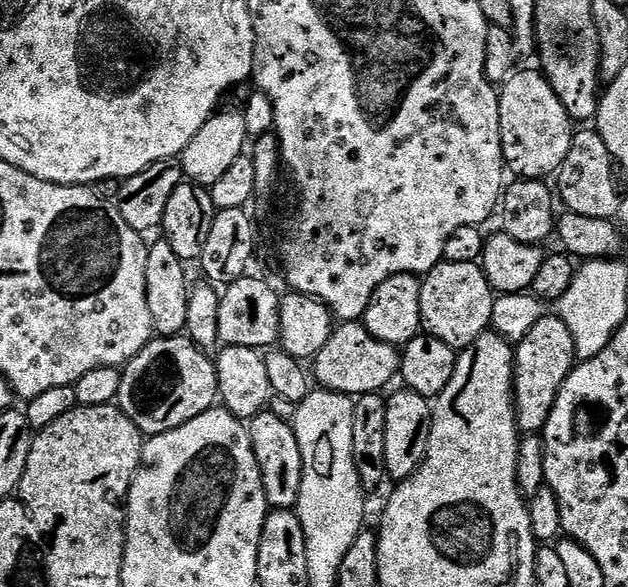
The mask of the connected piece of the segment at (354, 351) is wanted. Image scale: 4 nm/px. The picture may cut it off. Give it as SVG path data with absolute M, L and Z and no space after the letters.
M361 321L338 324L331 339L327 339L327 347L317 353L311 365L312 376L320 388L329 389L333 393L345 393L354 399L368 393L385 391L393 377L395 381L400 372L401 355L398 346L375 339L375 335L371 335L371 331L367 331Z

